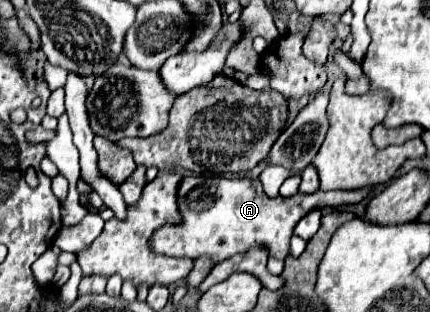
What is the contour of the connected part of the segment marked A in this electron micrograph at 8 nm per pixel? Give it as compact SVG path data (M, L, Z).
M185 177L177 199L179 199L179 211L183 217L181 225L167 225L155 231L153 239L151 239L151 247L153 251L161 253L161 255L169 255L169 257L191 257L197 259L201 255L209 255L213 257L217 263L223 259L229 259L237 253L245 253L251 247L257 245L265 245L269 247L269 253L275 259L285 259L289 253L289 237L293 235L295 225L299 223L299 219L303 219L309 211L319 209L319 207L339 207L339 205L353 205L363 201L371 191L375 189L375 185L367 185L363 189L355 189L355 191L315 191L311 195L303 195L303 193L295 193L287 199L283 197L267 197L261 181L259 179L217 179L217 177Z

